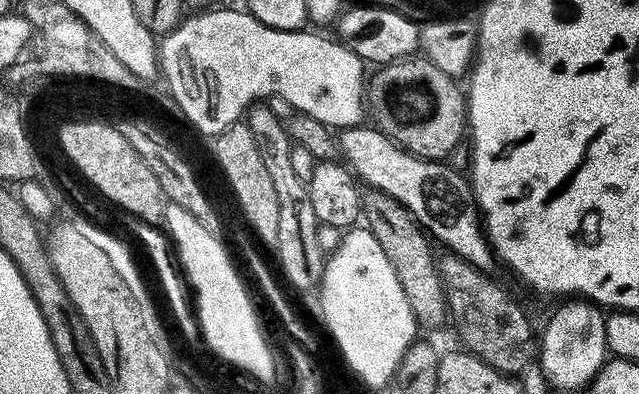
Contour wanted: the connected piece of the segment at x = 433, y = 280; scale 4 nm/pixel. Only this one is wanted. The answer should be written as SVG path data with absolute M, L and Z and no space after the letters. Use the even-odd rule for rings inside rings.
M372 188L361 193L361 208L366 227L383 247L392 267L396 269L404 294L412 306L412 312L418 321L433 317L437 312L437 300L442 297L441 280L437 272L436 257L432 256L428 246L430 239L414 220L410 211L393 197ZM429 241L429 242L428 242Z

